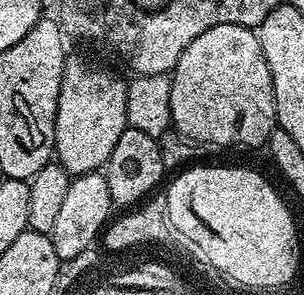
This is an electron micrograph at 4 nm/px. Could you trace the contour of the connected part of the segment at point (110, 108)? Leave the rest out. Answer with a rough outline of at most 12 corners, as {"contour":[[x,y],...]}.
{"contour":[[64,64],[55,156],[72,176],[103,168],[127,127],[128,86]]}

